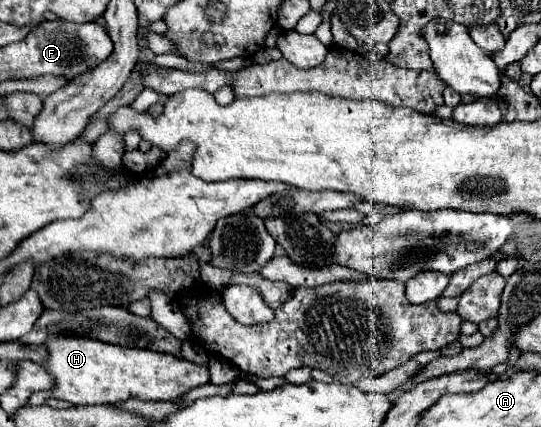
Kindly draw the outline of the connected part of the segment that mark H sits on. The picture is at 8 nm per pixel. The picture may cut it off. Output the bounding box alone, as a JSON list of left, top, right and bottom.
[29,335,209,405]

